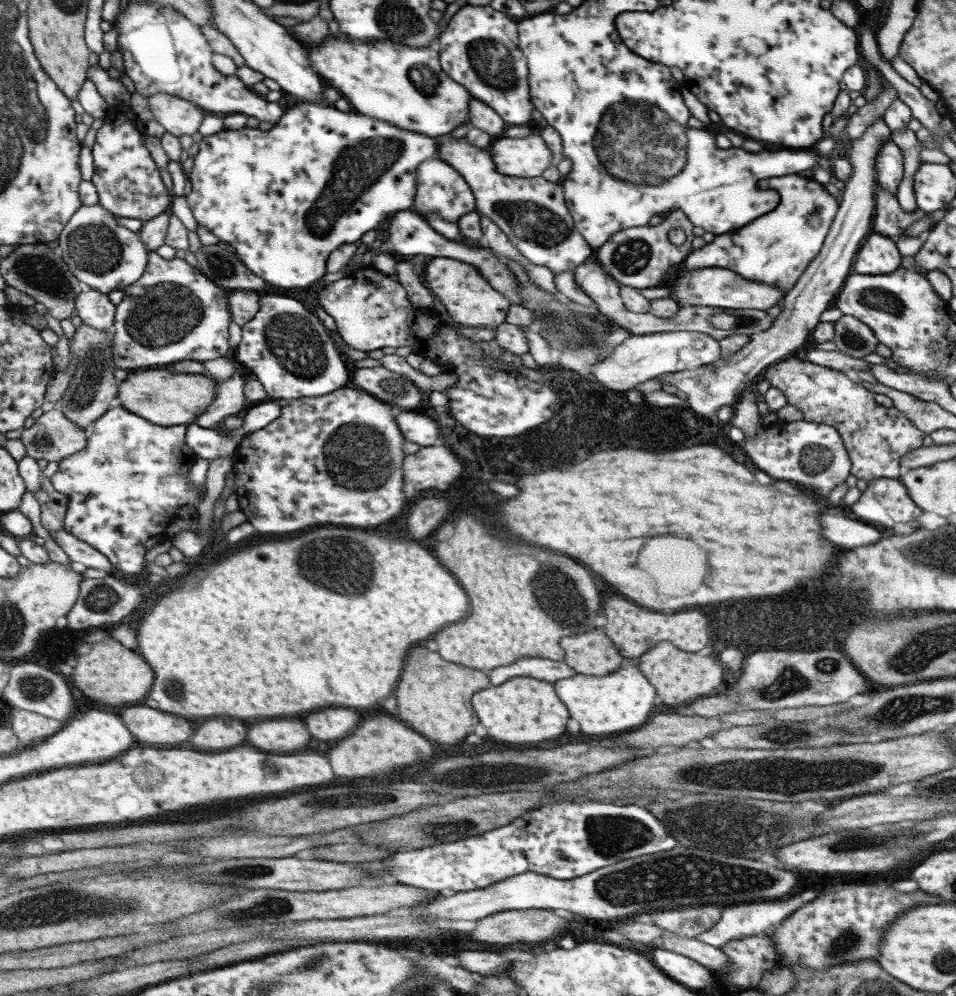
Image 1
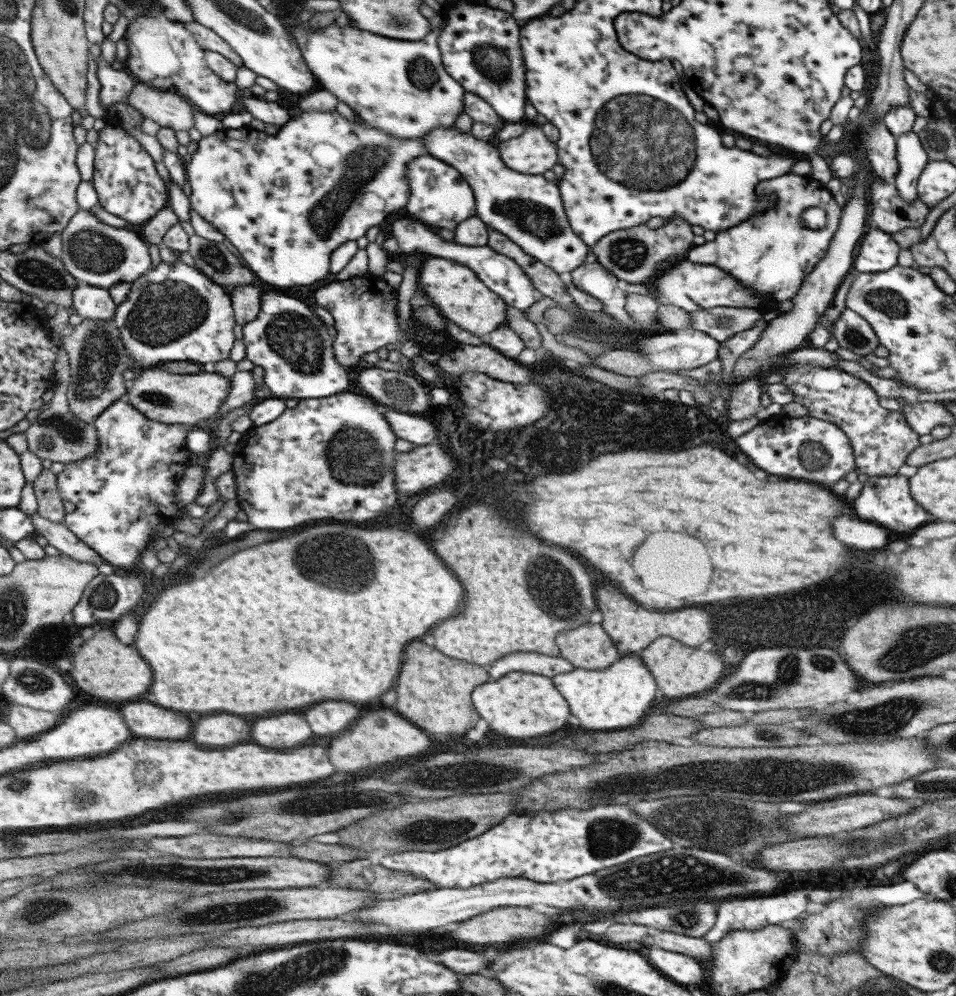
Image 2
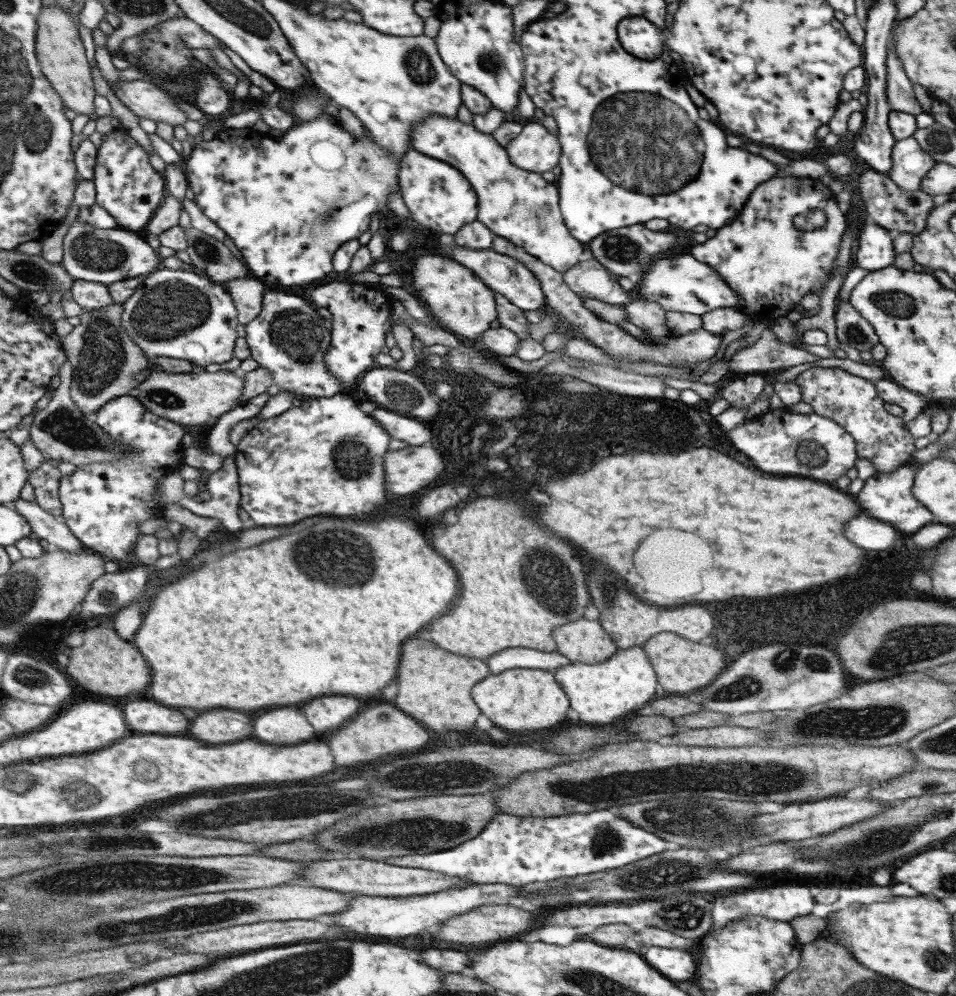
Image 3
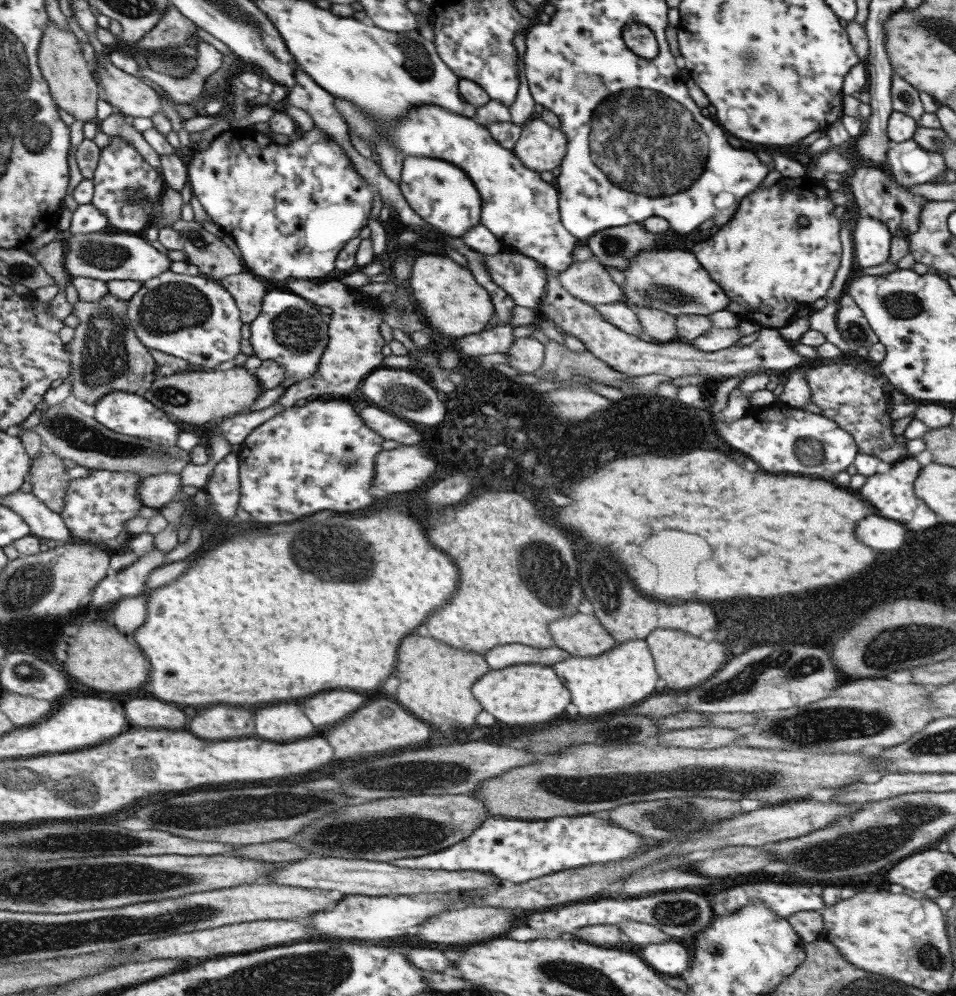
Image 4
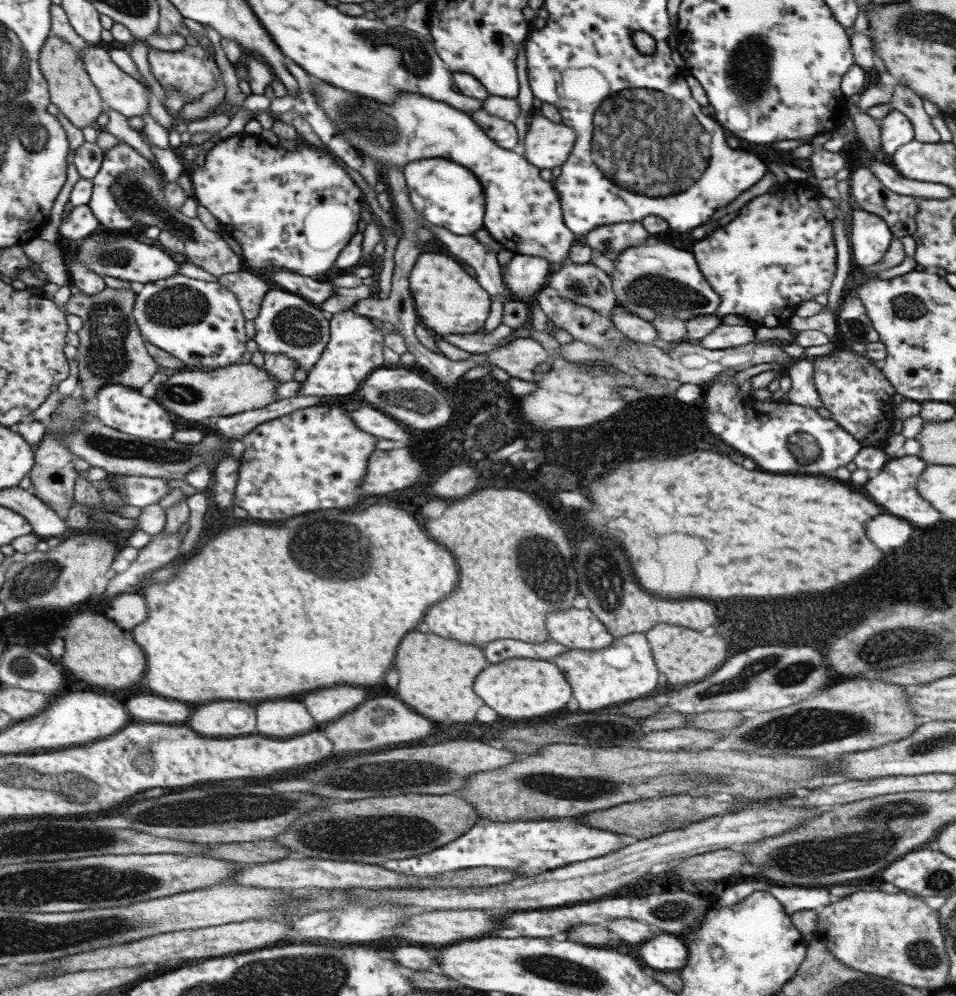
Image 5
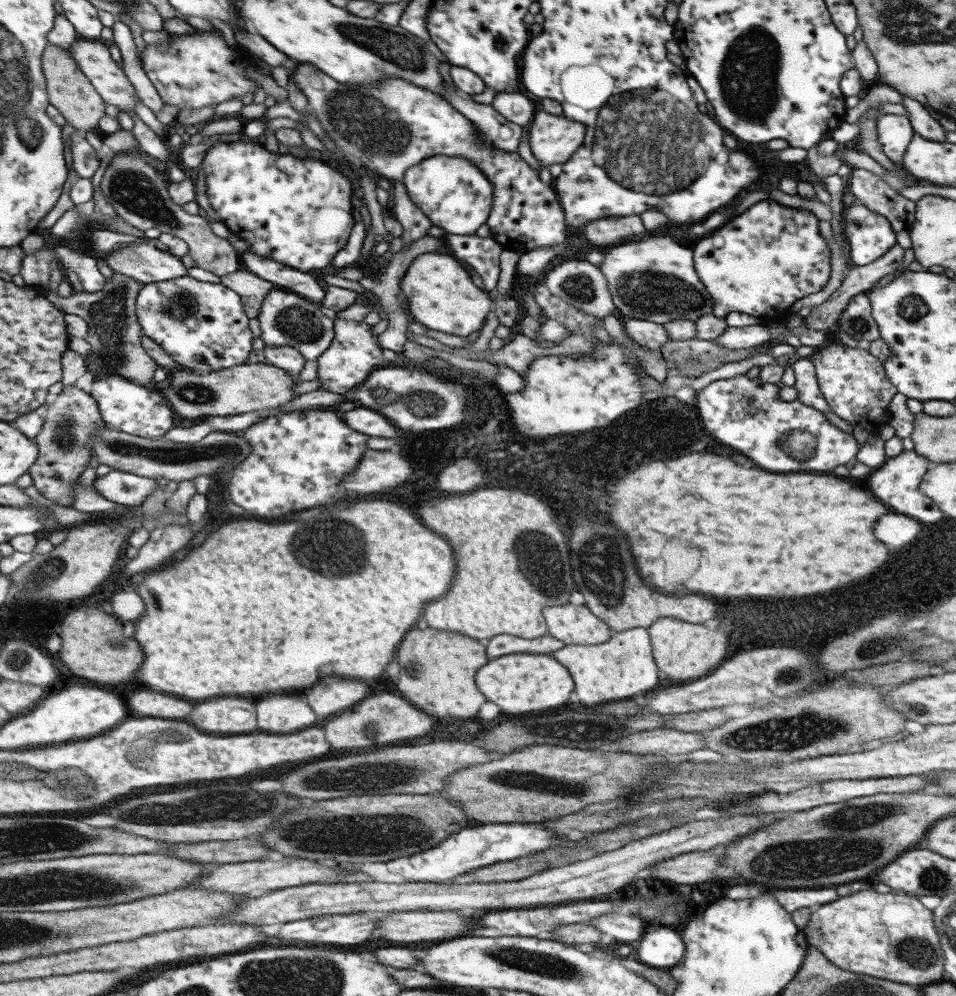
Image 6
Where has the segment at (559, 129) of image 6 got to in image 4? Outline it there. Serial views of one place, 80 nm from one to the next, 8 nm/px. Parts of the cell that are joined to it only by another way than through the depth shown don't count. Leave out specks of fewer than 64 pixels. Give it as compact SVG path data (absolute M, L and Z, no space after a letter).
M541 118L530 119L522 127L511 151L526 167L540 173L560 166L566 144L559 128L551 128Z

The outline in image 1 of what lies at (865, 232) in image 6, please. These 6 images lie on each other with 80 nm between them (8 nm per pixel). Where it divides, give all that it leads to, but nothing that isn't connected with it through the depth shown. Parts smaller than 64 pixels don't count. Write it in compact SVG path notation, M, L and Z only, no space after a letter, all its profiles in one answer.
M870 232L859 245L852 263L852 274L891 274L900 267L900 252L894 238Z

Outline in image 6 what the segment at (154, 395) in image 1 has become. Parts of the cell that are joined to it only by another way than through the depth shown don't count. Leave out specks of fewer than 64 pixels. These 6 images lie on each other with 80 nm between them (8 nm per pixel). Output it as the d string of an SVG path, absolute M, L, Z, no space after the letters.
M245 362L237 366L223 368L205 375L193 374L179 369L171 380L161 385L164 399L183 418L205 418L206 416L227 416L277 408L291 402L296 394L292 386L299 380L292 379L288 372L265 363Z

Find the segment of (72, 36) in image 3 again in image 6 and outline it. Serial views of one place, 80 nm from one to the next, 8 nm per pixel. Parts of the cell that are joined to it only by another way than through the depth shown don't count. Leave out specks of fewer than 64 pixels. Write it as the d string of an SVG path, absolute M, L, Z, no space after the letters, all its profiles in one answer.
M48 45L42 56L43 70L48 80L50 104L56 107L77 131L93 132L101 135L102 118L106 114L106 100L99 94L95 85L81 70L78 62L70 54L70 50L56 45Z

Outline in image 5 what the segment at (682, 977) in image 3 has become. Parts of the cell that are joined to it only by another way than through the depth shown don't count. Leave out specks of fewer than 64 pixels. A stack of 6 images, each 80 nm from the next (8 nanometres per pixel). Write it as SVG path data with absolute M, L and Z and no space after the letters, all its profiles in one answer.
M658 932L639 946L637 956L649 968L667 973L677 972L686 963L687 951L675 936Z

